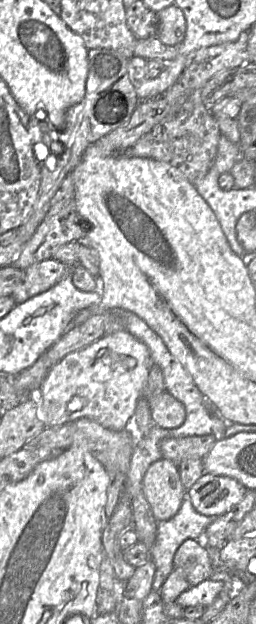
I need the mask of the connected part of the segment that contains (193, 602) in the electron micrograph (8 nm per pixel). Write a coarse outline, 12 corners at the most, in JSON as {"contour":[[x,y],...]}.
{"contour":[[227,569],[182,592],[182,608],[211,605],[225,586]]}

